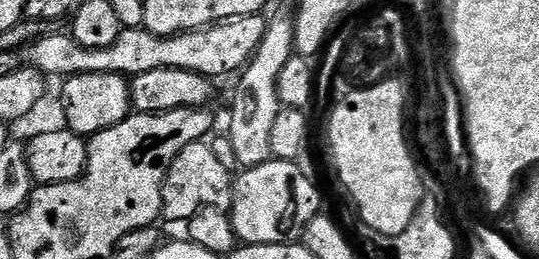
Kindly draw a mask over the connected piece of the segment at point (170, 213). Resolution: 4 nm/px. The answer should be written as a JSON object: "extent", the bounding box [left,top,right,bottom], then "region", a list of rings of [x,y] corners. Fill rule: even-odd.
{"extent":[161,140,234,223],"region":[[[202,140],[187,144],[171,164],[165,177],[165,187],[161,193],[161,209],[164,217],[173,222],[188,223],[205,206],[218,206],[228,211],[233,204],[234,179],[229,178],[229,170],[221,163],[221,158]]]}

